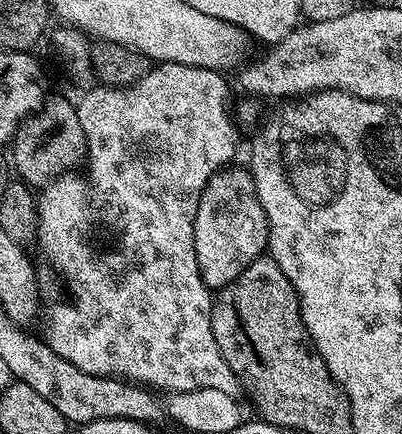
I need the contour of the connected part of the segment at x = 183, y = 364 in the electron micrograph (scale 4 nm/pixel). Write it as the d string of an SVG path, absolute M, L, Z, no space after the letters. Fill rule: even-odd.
M157 63L149 73L138 83L129 87L94 86L76 104L79 122L86 134L87 168L89 179L84 179L81 173L61 175L40 188L36 196L37 230L35 247L41 250L47 266L53 270L57 283L44 284L43 287L43 317L45 315L45 335L43 341L59 357L71 361L83 373L92 375L111 375L118 379L128 379L161 393L174 391L190 391L191 389L219 389L219 393L237 397L242 394L241 383L235 377L231 365L223 357L219 345L215 341L215 333L211 329L214 296L210 287L205 284L199 273L199 261L195 261L195 237L193 236L193 222L195 213L199 209L201 191L207 181L216 175L222 167L234 162L233 154L237 151L238 124L235 122L234 112L231 110L228 95L229 87L225 84L226 76L220 71L208 71L195 65L179 65L178 63ZM100 227L110 227L115 234L121 235L121 251L100 251L92 247L99 235Z

